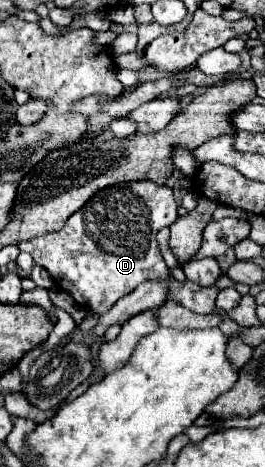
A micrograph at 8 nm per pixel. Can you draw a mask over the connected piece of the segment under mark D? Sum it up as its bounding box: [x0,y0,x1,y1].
[19,181,219,315]

